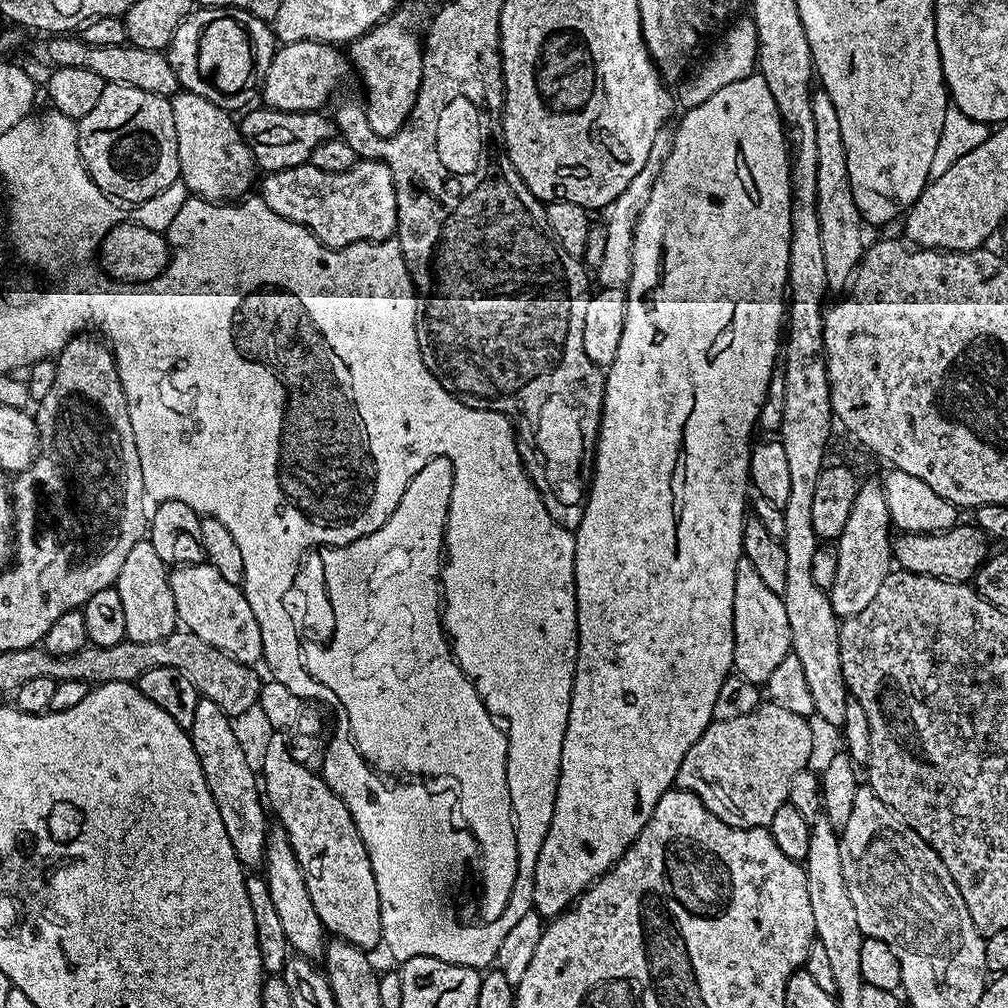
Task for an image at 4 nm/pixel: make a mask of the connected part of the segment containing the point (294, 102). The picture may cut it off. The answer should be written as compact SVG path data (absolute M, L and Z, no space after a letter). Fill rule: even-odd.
M303 40L293 44L280 44L274 58L270 62L270 70L266 70L266 78L262 89L263 103L270 108L283 112L315 112L323 109L324 103L332 96L332 91L344 80L344 75L350 72L350 60L344 56L335 44L323 44L320 40Z

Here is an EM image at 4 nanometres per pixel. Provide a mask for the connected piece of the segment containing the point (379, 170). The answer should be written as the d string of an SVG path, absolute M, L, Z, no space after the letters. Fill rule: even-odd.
M360 158L357 159L354 167L341 172L318 170L318 166L309 162L302 166L269 172L263 179L258 184L258 195L261 200L266 202L266 206L270 206L270 210L274 210L274 214L307 228L327 248L345 248L356 244L359 240L387 240L395 233L394 178L390 178L390 166L382 160Z

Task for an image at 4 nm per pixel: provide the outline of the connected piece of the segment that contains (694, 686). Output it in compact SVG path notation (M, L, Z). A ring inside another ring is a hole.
M753 74L734 82L730 86L722 86L706 98L698 106L687 109L680 120L680 129L672 132L672 148L660 165L660 175L656 177L654 186L648 195L648 201L639 209L632 243L632 273L626 285L626 322L622 326L622 339L618 342L618 354L614 354L614 362L607 365L604 377L604 410L598 419L599 436L594 449L594 463L590 473L590 487L586 492L584 517L574 530L576 545L574 546L574 582L576 583L576 617L578 618L578 654L576 655L576 673L572 683L570 698L570 714L566 722L566 734L562 738L561 772L558 778L557 800L554 802L553 820L549 824L549 832L542 842L538 853L537 866L534 869L534 896L532 908L542 918L559 916L567 912L576 899L581 896L601 874L610 871L622 854L638 838L638 834L646 826L650 814L654 814L654 806L676 784L676 775L682 766L682 758L686 758L686 750L702 738L708 725L714 719L714 701L718 698L718 690L722 690L722 682L733 671L734 665L734 574L738 570L738 562L742 559L744 550L744 522L746 519L746 501L750 496L750 481L748 478L748 463L754 443L753 430L757 427L760 408L767 397L772 372L778 368L778 353L782 348L782 325L786 320L786 289L788 286L788 263L790 262L790 238L792 237L792 166L790 163L790 145L786 139L784 124L778 114L778 106L774 102L774 94L770 94L770 86L766 86L764 77Z

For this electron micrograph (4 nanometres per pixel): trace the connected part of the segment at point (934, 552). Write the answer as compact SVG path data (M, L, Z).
M957 523L947 530L931 532L901 531L895 537L892 554L895 563L903 571L914 572L924 576L937 576L943 580L958 580L968 582L976 575L984 561L990 555L990 537L987 532L977 527L975 523Z

